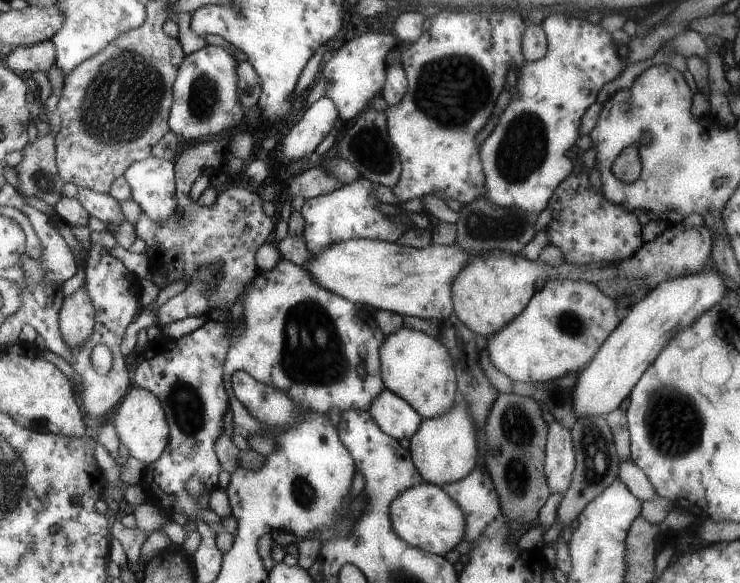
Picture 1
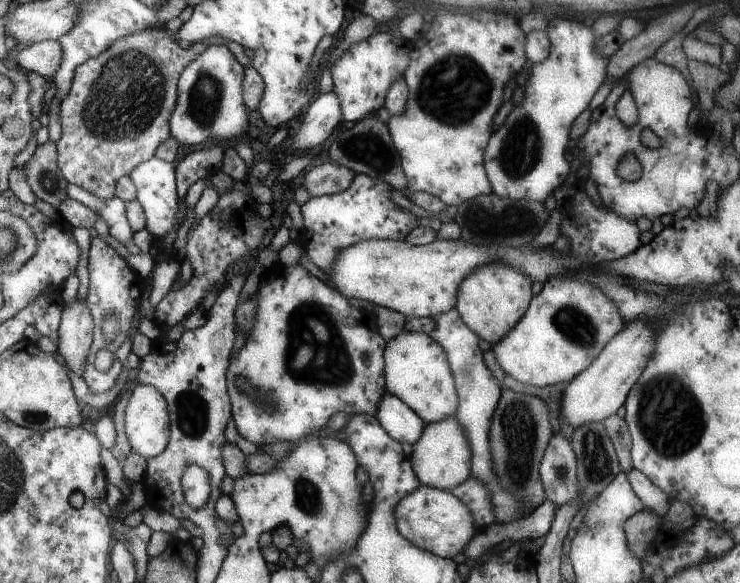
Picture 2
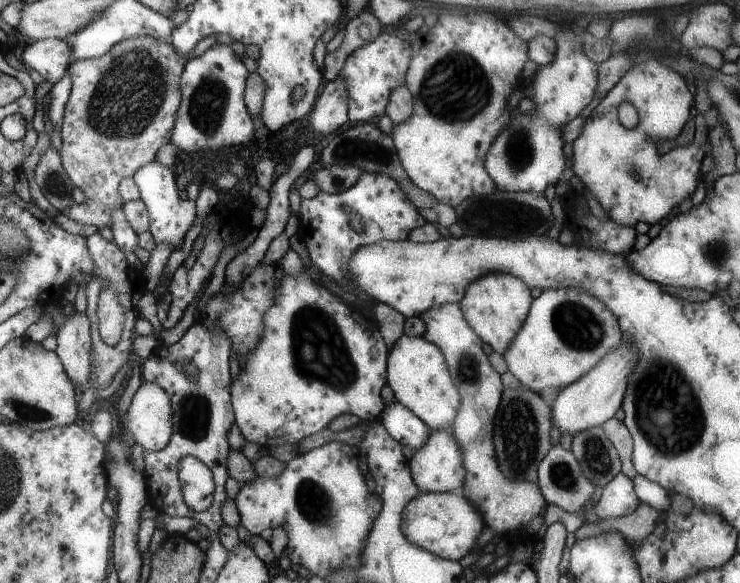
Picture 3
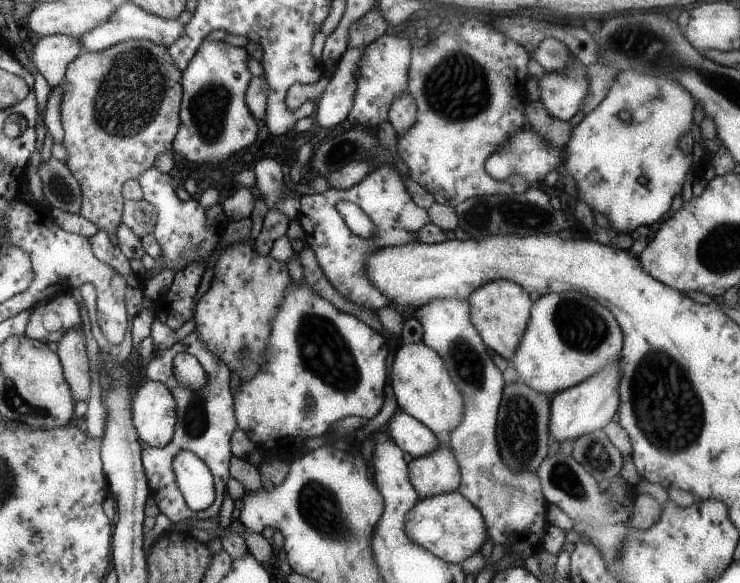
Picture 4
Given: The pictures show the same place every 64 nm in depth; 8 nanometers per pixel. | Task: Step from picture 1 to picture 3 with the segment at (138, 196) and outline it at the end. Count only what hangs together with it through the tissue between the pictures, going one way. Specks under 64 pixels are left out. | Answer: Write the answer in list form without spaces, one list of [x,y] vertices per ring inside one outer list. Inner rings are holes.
[[[157,160],[153,164],[143,166],[133,178],[137,180],[137,184],[143,192],[141,200],[145,200],[145,204],[151,210],[151,218],[153,218],[151,234],[153,234],[155,242],[169,244],[169,246],[173,246],[173,252],[177,252],[179,244],[183,244],[187,232],[193,228],[193,224],[197,220],[197,214],[199,214],[197,204],[193,200],[187,200],[185,194],[181,194],[181,186],[175,178],[175,172]]]

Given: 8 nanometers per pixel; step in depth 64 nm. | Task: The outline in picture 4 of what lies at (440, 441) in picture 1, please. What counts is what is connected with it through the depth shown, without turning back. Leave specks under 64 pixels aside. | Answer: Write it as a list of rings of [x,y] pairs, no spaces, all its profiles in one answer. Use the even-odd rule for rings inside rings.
[[[441,444],[431,454],[409,462],[409,478],[419,494],[419,500],[425,500],[457,492],[461,484],[461,468],[453,450],[447,444]]]

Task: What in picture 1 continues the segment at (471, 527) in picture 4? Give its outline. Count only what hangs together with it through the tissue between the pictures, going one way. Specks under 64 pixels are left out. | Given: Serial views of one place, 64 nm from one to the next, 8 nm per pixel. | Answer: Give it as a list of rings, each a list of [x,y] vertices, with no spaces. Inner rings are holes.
[[[421,482],[403,494],[399,494],[391,506],[389,516],[393,522],[393,532],[397,532],[409,546],[421,548],[427,554],[445,556],[449,550],[455,550],[455,546],[465,538],[465,514],[457,506],[449,494],[429,482]]]

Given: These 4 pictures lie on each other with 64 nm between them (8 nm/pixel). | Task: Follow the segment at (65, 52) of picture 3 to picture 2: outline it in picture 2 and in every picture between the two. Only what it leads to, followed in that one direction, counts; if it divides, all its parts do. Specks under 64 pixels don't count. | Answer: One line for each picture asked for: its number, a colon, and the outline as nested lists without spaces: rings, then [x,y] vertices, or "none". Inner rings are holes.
2: [[[47,40],[47,42],[39,42],[39,44],[33,44],[25,50],[21,50],[17,54],[15,62],[21,70],[37,72],[47,82],[53,82],[53,78],[57,76],[61,64],[63,64],[63,56],[65,56],[65,52],[63,52],[61,42]]]

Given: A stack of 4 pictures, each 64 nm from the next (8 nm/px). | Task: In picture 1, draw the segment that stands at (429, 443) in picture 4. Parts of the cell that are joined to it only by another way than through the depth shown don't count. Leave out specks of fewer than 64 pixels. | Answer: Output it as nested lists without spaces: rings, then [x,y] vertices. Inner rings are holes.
[[[383,390],[373,400],[367,412],[375,418],[377,426],[395,440],[401,440],[401,438],[411,440],[411,436],[419,430],[423,420],[403,398],[399,398],[391,390]]]

